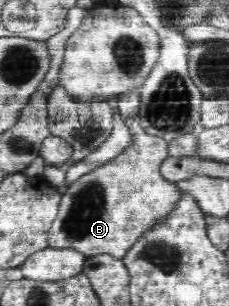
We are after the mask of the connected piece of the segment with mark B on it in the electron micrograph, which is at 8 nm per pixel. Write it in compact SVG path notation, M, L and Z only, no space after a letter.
M139 108L124 119L124 124L130 135L128 144L125 144L116 156L109 158L109 161L79 177L62 193L57 217L48 232L49 246L59 246L60 249L63 249L63 246L71 246L72 249L77 249L88 257L112 254L116 259L123 260L131 252L133 245L141 241L141 237L165 226L178 204L184 199L181 186L177 182L169 181L169 178L165 178L161 173L163 162L170 156L169 140L147 132L143 128Z

